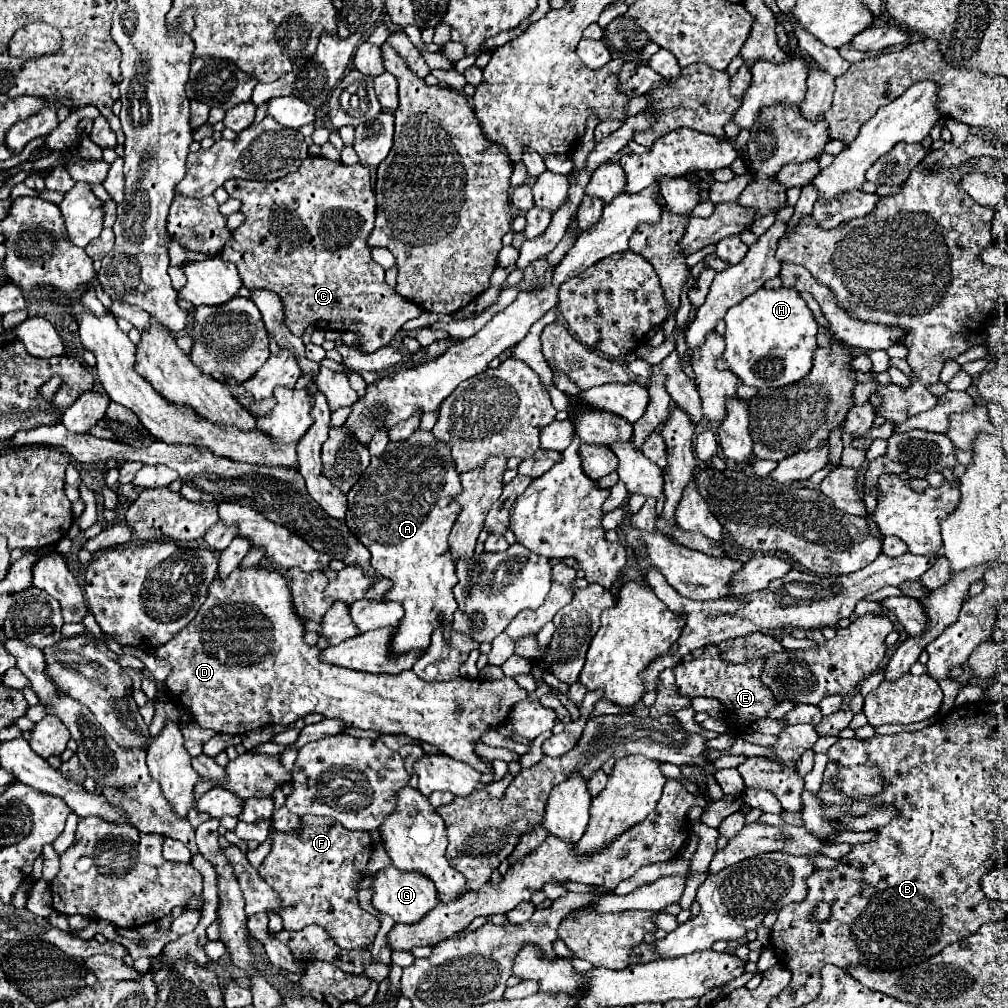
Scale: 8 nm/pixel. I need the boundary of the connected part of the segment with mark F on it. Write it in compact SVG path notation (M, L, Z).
M303 815L299 831L273 831L271 851L259 873L281 897L283 929L301 931L307 925L319 925L343 949L361 949L373 943L379 919L363 911L357 899L357 885L371 853L373 839L369 831L349 831L331 817Z

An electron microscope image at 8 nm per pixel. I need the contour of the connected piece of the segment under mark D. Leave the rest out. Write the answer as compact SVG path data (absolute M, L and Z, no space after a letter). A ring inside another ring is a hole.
M235 569L225 581L213 581L205 603L189 627L181 629L171 641L159 645L153 653L171 665L171 675L165 679L171 701L179 701L193 719L215 733L245 735L265 725L281 723L289 725L307 713L321 713L329 719L341 719L347 727L371 729L375 733L407 735L423 743L435 745L445 755L471 763L477 771L491 771L491 763L481 759L473 751L473 743L481 739L481 733L497 727L507 719L511 707L527 697L513 679L503 677L499 681L489 679L463 679L453 681L423 681L411 669L397 675L373 675L357 673L337 665L327 665L317 659L319 647L309 647L303 639L303 623L297 617L291 601L291 591L283 575L263 569Z

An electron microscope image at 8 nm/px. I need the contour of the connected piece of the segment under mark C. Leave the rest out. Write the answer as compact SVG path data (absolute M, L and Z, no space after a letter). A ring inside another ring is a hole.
M307 157L295 173L277 181L247 181L229 179L225 185L229 197L239 199L245 221L237 227L229 243L221 251L221 259L237 265L243 283L251 287L269 287L277 291L285 303L287 327L295 335L303 335L309 325L333 331L361 333L361 347L373 353L393 339L401 325L421 315L421 309L397 295L385 283L385 269L371 259L367 239L375 223L375 195L371 187L369 169L365 165L333 163L325 157Z

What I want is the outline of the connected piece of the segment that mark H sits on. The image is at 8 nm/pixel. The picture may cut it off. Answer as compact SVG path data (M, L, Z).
M765 289L745 297L725 315L727 349L721 369L731 369L745 385L781 387L801 381L811 371L813 353L817 351L817 321L807 303L795 289Z

